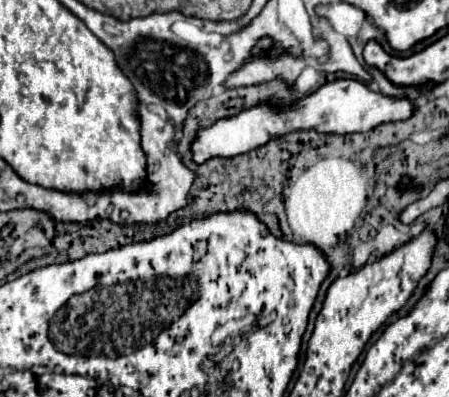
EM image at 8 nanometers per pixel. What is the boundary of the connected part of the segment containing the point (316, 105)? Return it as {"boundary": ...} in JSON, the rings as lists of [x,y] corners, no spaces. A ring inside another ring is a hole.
{"boundary":[[[335,79],[321,85],[317,91],[299,99],[291,107],[275,109],[269,103],[259,103],[239,111],[233,117],[217,119],[213,125],[203,127],[195,133],[195,139],[191,143],[191,155],[197,165],[203,165],[213,157],[229,159],[253,151],[257,147],[263,147],[271,139],[279,139],[281,135],[299,129],[315,129],[319,133],[333,133],[333,135],[365,133],[381,123],[405,121],[413,115],[413,111],[415,107],[408,99],[399,100],[375,93],[357,79]]]}

